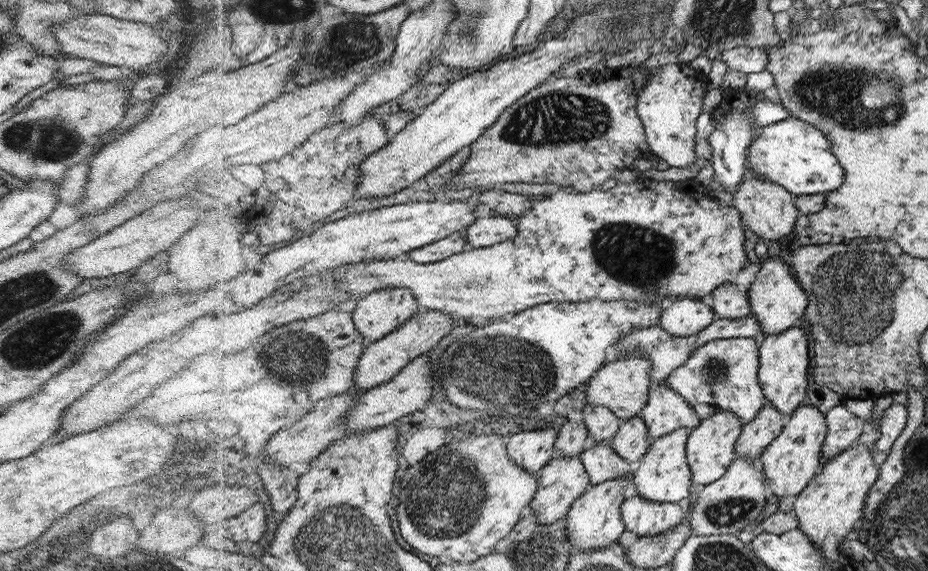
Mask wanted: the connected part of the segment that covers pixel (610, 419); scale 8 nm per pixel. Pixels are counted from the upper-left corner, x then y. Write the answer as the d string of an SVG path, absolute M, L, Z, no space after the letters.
M588 404L583 408L583 420L589 432L589 443L610 441L622 423L609 408Z

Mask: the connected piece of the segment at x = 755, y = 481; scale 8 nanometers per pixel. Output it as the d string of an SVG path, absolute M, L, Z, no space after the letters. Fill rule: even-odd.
M742 457L731 463L722 478L700 487L690 509L691 530L695 530L698 536L720 536L738 534L746 528L754 518L758 518L766 502L764 471L758 459L753 461Z

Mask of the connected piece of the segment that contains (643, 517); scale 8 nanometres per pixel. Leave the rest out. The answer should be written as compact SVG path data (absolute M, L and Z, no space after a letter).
M634 496L621 507L626 524L626 537L636 538L657 535L674 528L685 516L678 503L661 503Z

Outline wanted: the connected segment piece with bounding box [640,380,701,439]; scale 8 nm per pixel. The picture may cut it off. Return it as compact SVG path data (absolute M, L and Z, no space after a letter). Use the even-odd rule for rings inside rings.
M662 380L652 381L650 398L640 416L651 430L653 439L659 439L682 427L688 427L689 432L692 432L701 423L700 414L685 396L665 385Z

